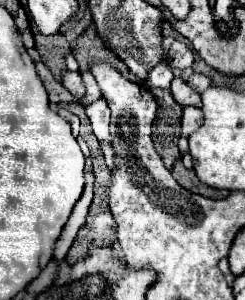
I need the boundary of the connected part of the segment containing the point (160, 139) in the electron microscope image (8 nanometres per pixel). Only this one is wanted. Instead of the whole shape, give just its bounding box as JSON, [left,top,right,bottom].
[150,89,182,169]

